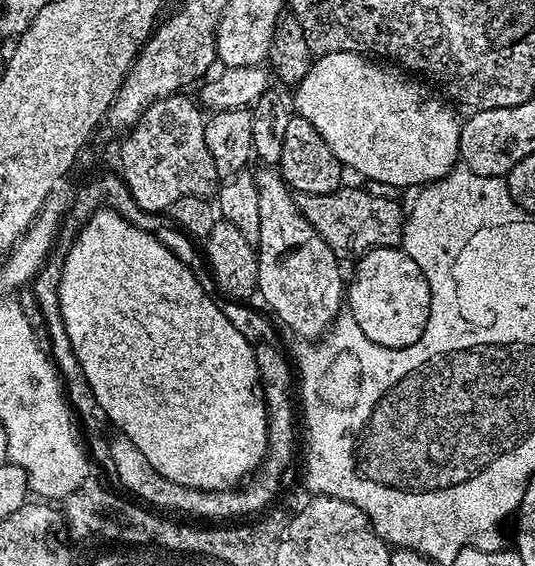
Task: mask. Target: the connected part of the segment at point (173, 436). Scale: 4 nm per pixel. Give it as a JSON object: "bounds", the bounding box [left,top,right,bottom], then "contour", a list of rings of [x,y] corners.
{"bounds":[59,209,269,491],"contour":[[[102,209],[89,218],[87,225],[83,225],[79,237],[75,237],[65,258],[63,277],[59,281],[59,323],[60,326],[65,326],[69,347],[81,366],[78,367],[80,374],[87,377],[87,385],[91,385],[91,393],[95,393],[99,405],[103,405],[103,413],[107,413],[110,424],[133,442],[135,449],[139,449],[139,453],[143,453],[143,457],[151,461],[153,468],[181,489],[227,491],[244,484],[265,460],[265,453],[269,450],[267,413],[257,378],[254,344],[249,343],[247,337],[243,337],[243,333],[235,329],[235,325],[231,325],[222,304],[217,304],[205,290],[206,284],[198,281],[191,269],[187,269],[187,265],[183,265],[183,261],[179,261],[179,257],[175,257],[175,253],[171,253],[171,249],[167,249],[154,235],[131,226],[118,211]]]}

